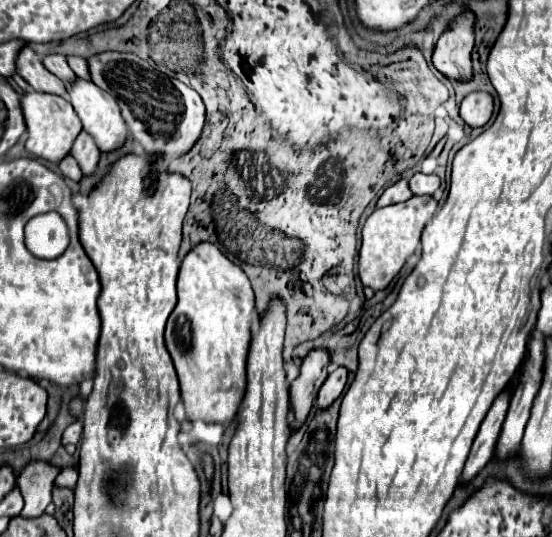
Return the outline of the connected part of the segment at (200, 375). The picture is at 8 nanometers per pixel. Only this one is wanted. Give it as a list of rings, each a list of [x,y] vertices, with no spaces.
[[[202,241],[186,253],[178,273],[178,303],[166,323],[166,347],[180,379],[180,391],[190,421],[202,419],[206,423],[226,423],[234,419],[246,387],[246,355],[250,343],[252,311],[254,293],[246,273],[214,243]]]

